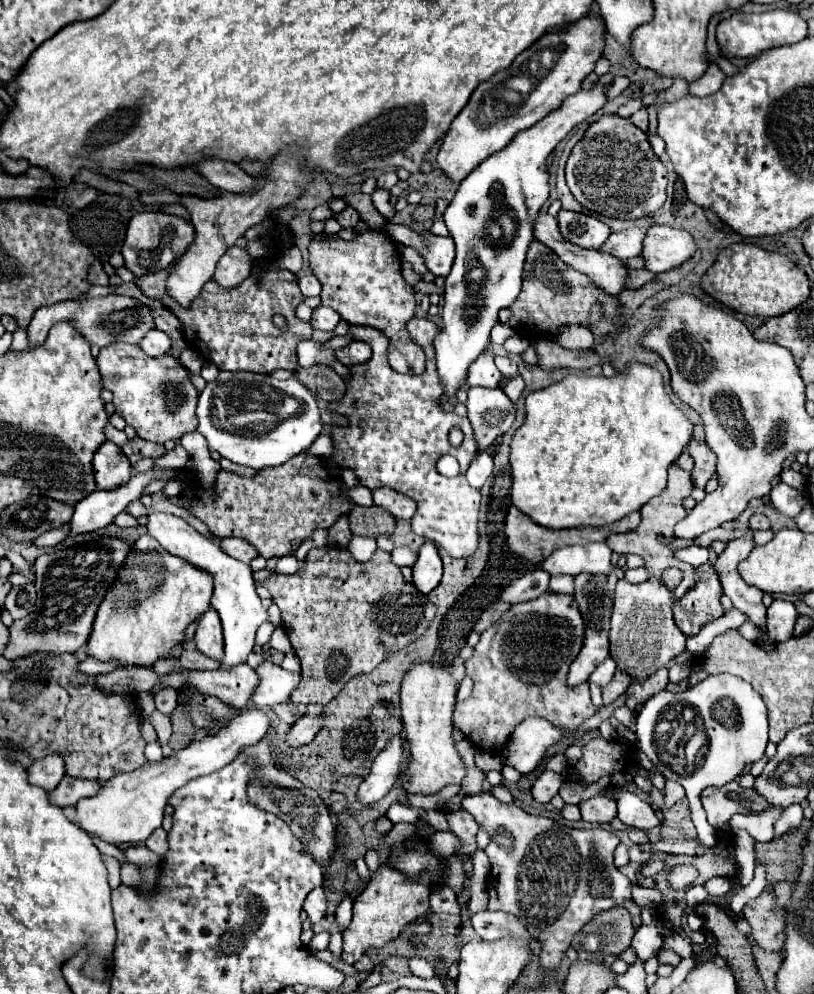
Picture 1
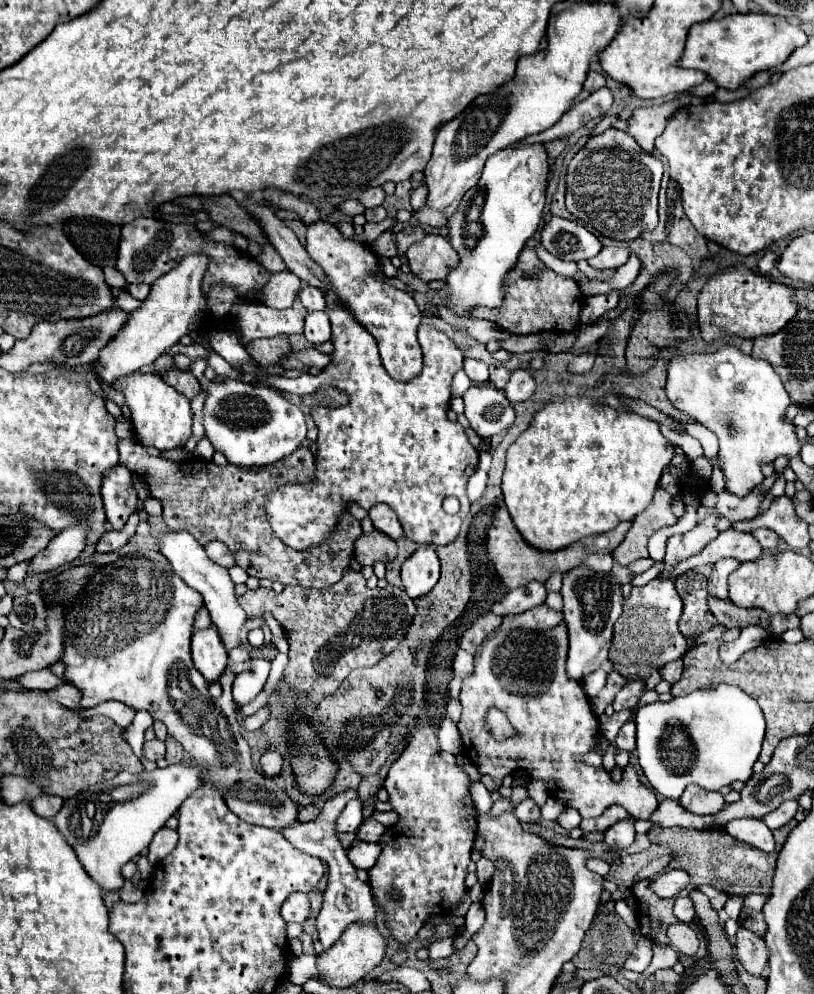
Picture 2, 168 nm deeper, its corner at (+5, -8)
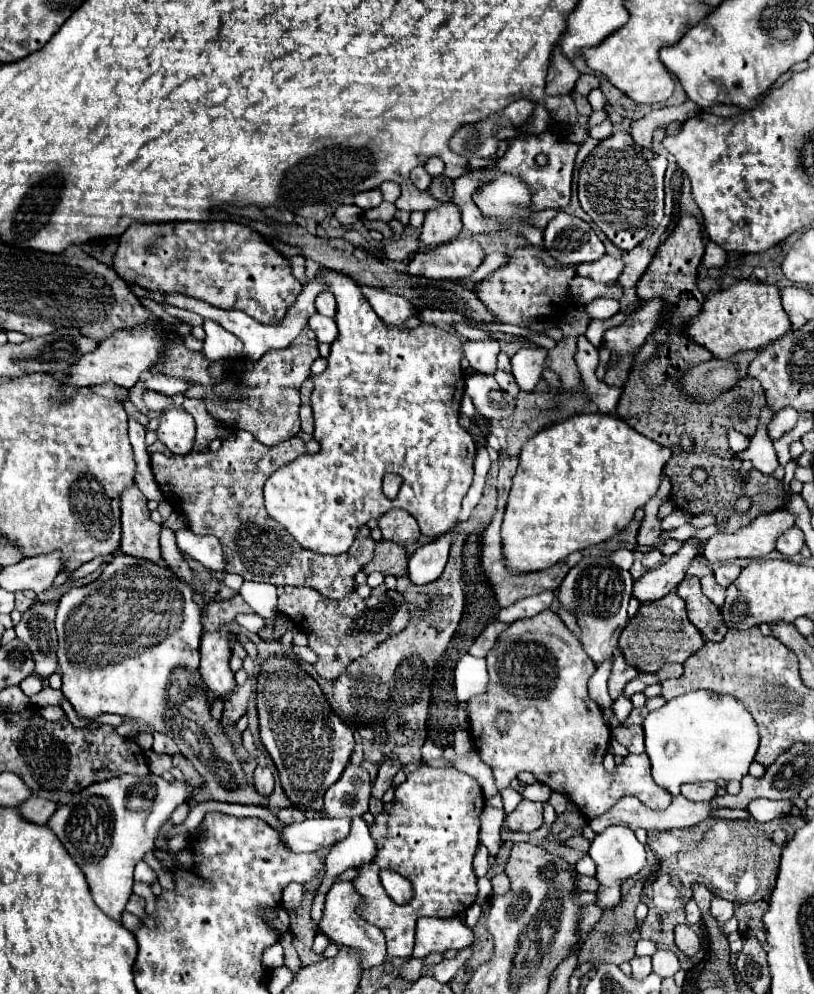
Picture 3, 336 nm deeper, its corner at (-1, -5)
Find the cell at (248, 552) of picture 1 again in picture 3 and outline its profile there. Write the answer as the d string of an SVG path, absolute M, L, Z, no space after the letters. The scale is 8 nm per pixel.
M188 529L176 531L176 543L180 551L184 551L188 557L196 559L210 571L222 571L224 569L224 553L222 545L212 535L192 535Z

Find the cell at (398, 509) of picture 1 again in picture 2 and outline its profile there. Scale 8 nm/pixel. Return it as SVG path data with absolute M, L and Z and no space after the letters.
M386 504L374 506L374 508L370 510L370 520L372 520L372 524L374 524L376 530L384 532L384 534L390 536L392 540L398 540L398 538L404 536L402 524L400 524L396 512L394 512L390 506L386 506Z

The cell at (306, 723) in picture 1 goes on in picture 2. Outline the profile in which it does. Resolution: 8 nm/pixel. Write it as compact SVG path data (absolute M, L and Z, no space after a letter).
M268 750L268 752L262 756L260 766L262 766L262 774L264 774L266 778L274 778L274 776L280 772L280 768L282 768L282 756L280 756L278 752L274 752L274 750Z

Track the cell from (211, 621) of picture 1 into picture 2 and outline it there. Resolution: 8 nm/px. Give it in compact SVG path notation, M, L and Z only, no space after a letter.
M214 626L206 630L196 630L192 636L192 660L196 670L206 678L206 682L218 682L226 668L226 648L220 644L220 636Z

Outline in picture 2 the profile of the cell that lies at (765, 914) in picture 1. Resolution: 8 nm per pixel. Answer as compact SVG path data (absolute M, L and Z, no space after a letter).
M740 928L736 934L736 956L746 972L752 976L764 976L768 966L768 948L764 938L746 928Z

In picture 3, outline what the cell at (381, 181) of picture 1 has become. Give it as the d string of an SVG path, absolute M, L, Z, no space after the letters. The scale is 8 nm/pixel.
M370 189L370 191L362 191L354 197L354 205L358 205L360 209L372 209L378 207L382 203L382 193L380 189Z

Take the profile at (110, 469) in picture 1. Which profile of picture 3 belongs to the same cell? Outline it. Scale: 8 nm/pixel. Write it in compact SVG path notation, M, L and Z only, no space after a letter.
M130 485L120 495L122 509L122 539L120 549L126 555L142 557L158 563L160 557L160 525L150 519L150 511L146 507L146 497L136 485Z

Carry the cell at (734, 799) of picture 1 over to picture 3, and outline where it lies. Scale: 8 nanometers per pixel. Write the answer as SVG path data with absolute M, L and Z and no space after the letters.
M708 781L708 783L686 783L682 785L682 795L688 797L690 801L710 801L718 791L718 785Z

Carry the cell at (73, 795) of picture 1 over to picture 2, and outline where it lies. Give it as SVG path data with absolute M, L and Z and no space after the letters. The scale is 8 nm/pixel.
M42 794L36 800L32 800L30 804L32 804L32 810L38 816L42 816L42 818L54 818L56 812L62 808L62 802L64 800L58 798L58 796L46 796L46 794Z

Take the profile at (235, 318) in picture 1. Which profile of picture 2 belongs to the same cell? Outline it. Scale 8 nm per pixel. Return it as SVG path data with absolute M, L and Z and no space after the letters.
M280 334L274 338L254 340L246 344L246 350L260 366L270 366L270 364L280 364L280 358L290 352L290 344L288 344L288 338Z

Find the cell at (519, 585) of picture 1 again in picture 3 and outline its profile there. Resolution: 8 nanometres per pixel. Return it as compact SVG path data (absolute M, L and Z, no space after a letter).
M542 591L538 595L518 599L514 605L500 609L498 619L504 621L504 623L514 623L514 621L524 619L524 617L534 617L540 611L548 609L550 603L552 603L552 599L554 599L554 591Z

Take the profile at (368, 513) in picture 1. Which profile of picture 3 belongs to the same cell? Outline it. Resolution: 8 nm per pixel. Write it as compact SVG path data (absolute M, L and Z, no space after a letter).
M380 539L374 549L374 559L368 565L364 565L364 571L366 573L380 571L384 575L398 577L398 575L406 573L406 565L408 565L406 549L394 541Z

